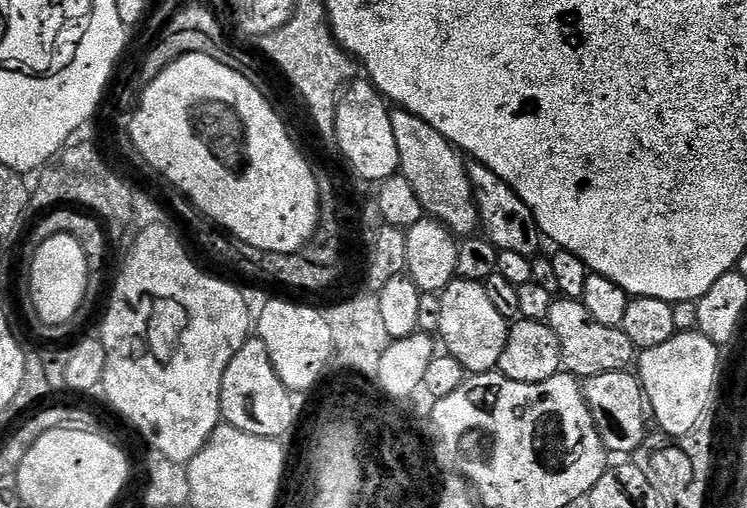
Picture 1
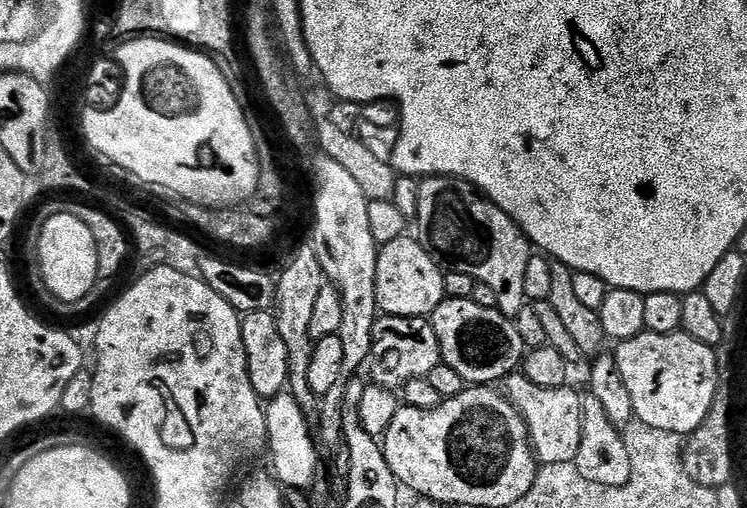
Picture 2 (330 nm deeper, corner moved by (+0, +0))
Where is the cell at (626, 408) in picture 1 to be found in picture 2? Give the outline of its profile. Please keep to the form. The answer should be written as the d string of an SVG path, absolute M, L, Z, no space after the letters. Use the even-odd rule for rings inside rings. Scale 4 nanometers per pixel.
M513 374L507 377L503 381L502 391L523 418L524 425L528 431L528 441L532 443L532 450L536 453L536 459L540 464L575 461L578 446L582 446L582 410L584 409L584 401L581 393L576 393L572 386L562 388L534 386L534 382L530 382L530 378L526 378L523 374Z

